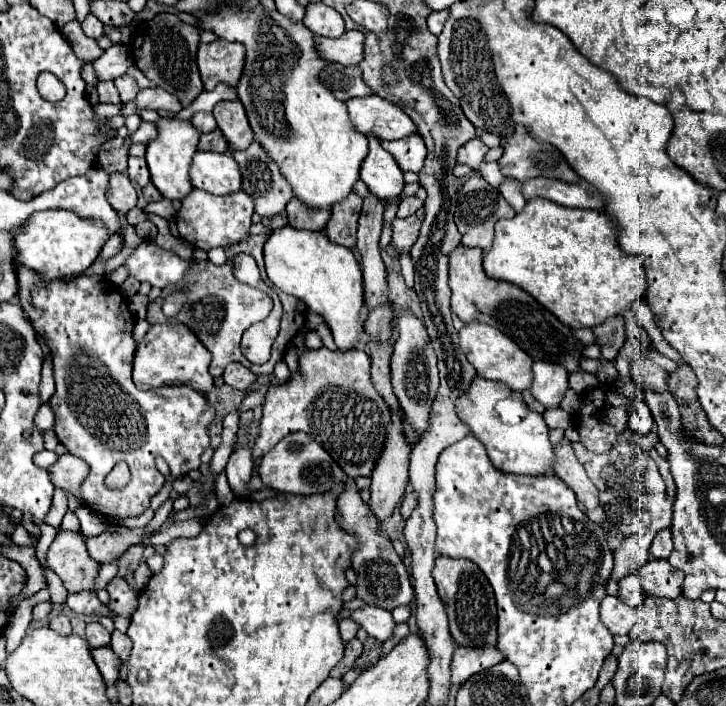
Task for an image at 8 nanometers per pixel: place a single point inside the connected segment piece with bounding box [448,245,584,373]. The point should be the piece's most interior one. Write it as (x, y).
(475, 297)

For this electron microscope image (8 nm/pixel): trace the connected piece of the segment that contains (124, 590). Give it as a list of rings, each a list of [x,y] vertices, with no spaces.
[[[114,577],[114,579],[106,585],[106,591],[110,593],[110,599],[118,603],[118,605],[108,605],[108,607],[110,607],[116,615],[120,615],[120,617],[132,617],[132,613],[136,611],[138,593],[132,591],[122,577]]]

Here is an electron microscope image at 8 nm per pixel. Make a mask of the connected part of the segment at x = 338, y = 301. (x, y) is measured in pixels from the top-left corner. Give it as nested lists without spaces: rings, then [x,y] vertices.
[[[286,225],[282,229],[274,229],[266,239],[264,261],[268,279],[278,289],[300,297],[312,313],[318,313],[326,319],[326,325],[332,329],[334,341],[340,351],[358,347],[358,335],[362,331],[358,313],[364,303],[362,271],[360,263],[348,247],[332,243],[326,233]]]

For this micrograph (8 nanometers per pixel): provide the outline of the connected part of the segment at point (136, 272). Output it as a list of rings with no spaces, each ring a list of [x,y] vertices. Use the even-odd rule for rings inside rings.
[[[144,241],[142,245],[138,245],[126,261],[132,277],[136,277],[138,281],[148,281],[152,283],[152,287],[160,289],[168,285],[180,285],[188,265],[188,261],[170,251],[164,251],[152,241]]]

